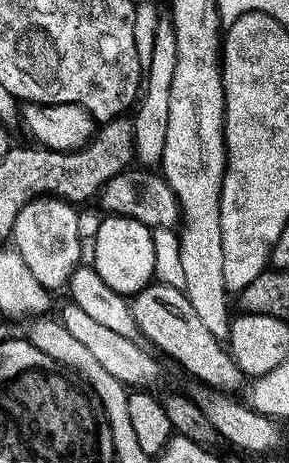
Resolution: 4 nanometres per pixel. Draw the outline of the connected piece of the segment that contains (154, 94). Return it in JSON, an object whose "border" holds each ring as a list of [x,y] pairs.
{"border":[[[158,20],[155,27],[155,43],[151,55],[147,58],[147,80],[143,85],[143,96],[136,106],[137,117],[132,118],[133,123],[133,145],[136,149],[136,160],[142,161],[142,166],[157,167],[160,166],[161,156],[163,155],[163,143],[167,139],[167,111],[171,103],[171,79],[175,79],[175,59],[177,58],[177,40],[175,39],[175,27],[172,20]]]}

